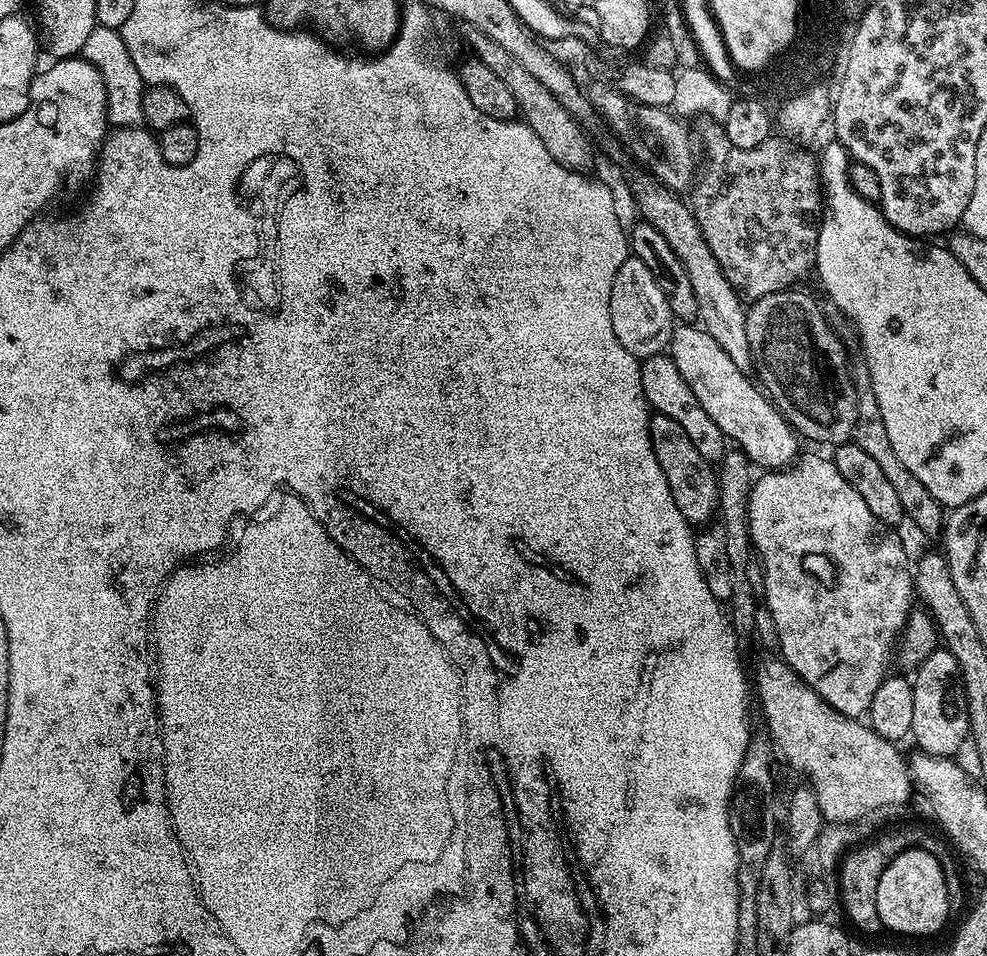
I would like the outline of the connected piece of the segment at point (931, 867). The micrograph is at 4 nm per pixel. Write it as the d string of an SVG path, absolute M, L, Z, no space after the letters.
M908 848L882 870L876 891L878 918L885 929L904 936L932 936L944 928L950 913L948 877L940 859L921 848Z

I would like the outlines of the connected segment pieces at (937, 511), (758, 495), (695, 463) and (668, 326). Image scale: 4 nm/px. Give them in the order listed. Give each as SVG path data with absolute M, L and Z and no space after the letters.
M860 390L856 393L856 401L858 402L858 418L854 422L851 443L862 446L862 450L866 450L866 454L870 454L870 458L874 458L878 466L882 466L886 479L894 485L898 498L902 498L905 517L916 523L917 530L925 532L928 536L939 537L946 523L945 509L933 498L930 490L926 490L922 482L918 482L918 478L914 478L914 474L910 474L910 470L906 470L906 466L898 462L898 454L894 454L890 446L890 438L886 438L886 425L882 423L882 410L878 410L878 398L874 398L871 390Z
M801 455L799 459L788 465L783 470L768 470L763 473L764 477L757 479L752 486L752 492L748 496L748 538L751 547L754 549L754 556L758 563L762 566L764 571L764 587L762 589L762 595L764 595L763 603L770 610L770 614L774 618L776 623L776 629L778 630L778 638L780 639L780 647L778 649L779 655L796 671L800 677L808 683L809 686L826 701L835 712L842 713L843 716L849 718L860 718L865 715L870 706L870 702L874 698L874 690L878 690L878 686L886 678L886 673L889 671L888 659L892 656L892 647L897 647L898 641L901 639L901 635L905 629L905 624L908 621L909 613L914 608L914 572L910 567L910 560L908 564L908 552L904 549L904 544L895 536L893 529L887 524L883 524L878 518L874 518L874 513L866 507L866 502L858 494L858 490L854 490L854 486L850 486L850 482L846 482L846 478L842 478L842 474L838 474L838 466L827 455L825 456L804 456Z
M656 414L649 419L648 433L654 450L654 458L658 458L658 466L662 466L662 474L666 477L666 486L670 486L670 494L677 504L682 518L693 526L704 526L711 516L715 517L720 502L720 481L715 467L690 442L686 430L674 422L674 418Z
M630 258L618 266L618 274L614 274L614 286L610 286L610 326L614 326L614 335L618 342L630 350L637 358L659 356L668 347L672 336L674 317L670 310L670 302L666 302L666 294L662 294L662 286L650 274L650 269L640 260Z

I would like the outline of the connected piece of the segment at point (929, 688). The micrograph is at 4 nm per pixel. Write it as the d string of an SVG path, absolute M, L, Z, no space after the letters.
M940 646L932 651L925 660L915 665L916 676L912 680L912 693L914 694L914 722L912 723L911 739L916 739L916 744L921 753L929 756L955 757L956 751L969 739L968 711L966 710L966 694L964 683L960 680L960 667L958 658L950 654L947 648Z

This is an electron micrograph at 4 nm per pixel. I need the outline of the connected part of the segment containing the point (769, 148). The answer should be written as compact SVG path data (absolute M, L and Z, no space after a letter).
M712 122L707 127L704 140L708 143L708 169L701 174L692 192L690 207L702 230L702 238L706 238L706 246L710 246L710 254L714 254L732 287L749 301L799 285L796 283L816 266L822 215L822 185L817 157L803 152L800 149L803 147L784 138L770 138L754 150L742 150L726 138L723 123Z

